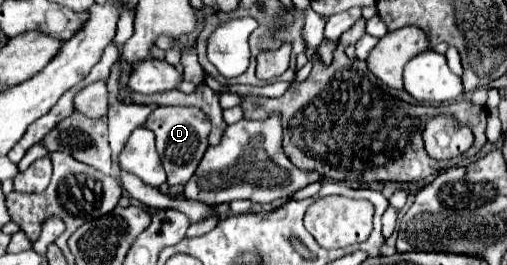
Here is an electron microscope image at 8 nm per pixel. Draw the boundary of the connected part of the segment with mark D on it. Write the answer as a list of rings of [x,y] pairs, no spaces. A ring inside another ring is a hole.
[[[157,107],[145,121],[145,127],[151,129],[157,137],[157,153],[161,157],[163,169],[167,173],[169,185],[185,185],[195,173],[207,145],[211,123],[203,111],[195,107]]]

